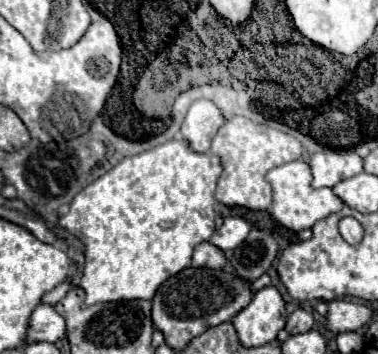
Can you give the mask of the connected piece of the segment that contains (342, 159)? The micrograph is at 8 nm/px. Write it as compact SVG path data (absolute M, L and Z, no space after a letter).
M328 149L324 153L314 153L310 157L312 169L312 187L334 187L342 179L350 179L362 173L362 157L354 151L336 151Z

